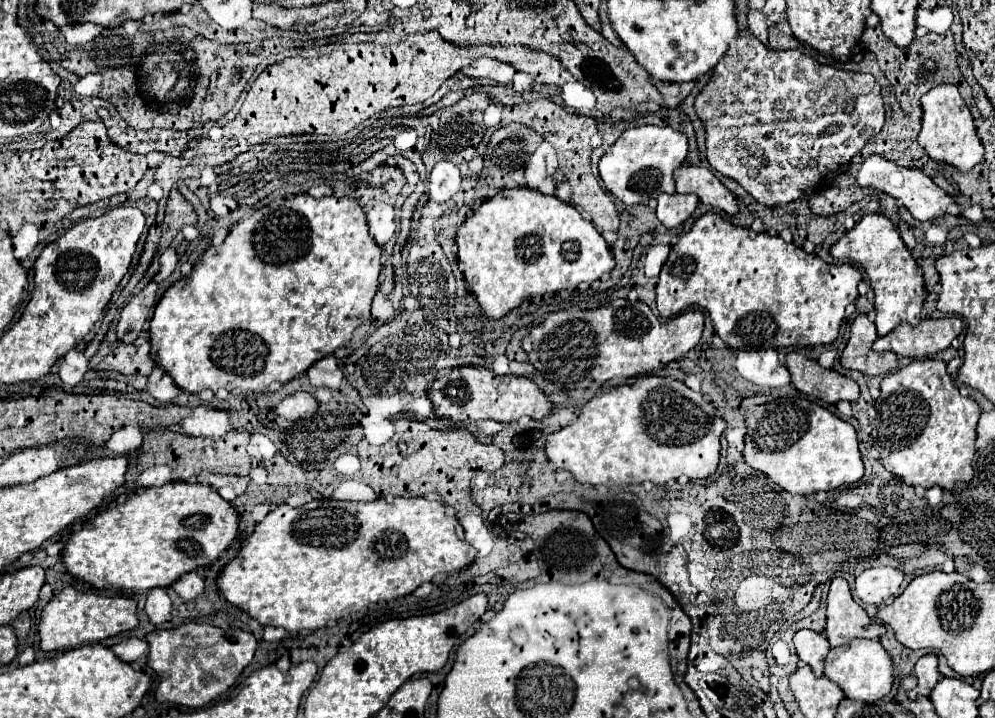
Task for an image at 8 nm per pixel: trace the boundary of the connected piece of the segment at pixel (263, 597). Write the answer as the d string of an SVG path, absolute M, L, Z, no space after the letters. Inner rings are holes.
M395 497L391 503L385 499L371 503L321 499L301 509L279 505L271 511L217 579L219 591L231 605L247 611L261 625L283 627L289 633L299 629L315 631L325 627L327 621L355 613L369 603L409 595L437 573L461 571L477 557L477 549L465 541L459 521L447 513L443 503L425 497Z

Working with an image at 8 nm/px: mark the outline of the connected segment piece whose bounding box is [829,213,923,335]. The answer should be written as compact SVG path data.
M865 215L829 251L835 259L857 261L867 271L871 287L875 291L875 325L879 335L887 335L903 321L911 325L917 325L921 321L923 277L917 271L917 263L905 247L903 239L899 237L895 225L885 215Z

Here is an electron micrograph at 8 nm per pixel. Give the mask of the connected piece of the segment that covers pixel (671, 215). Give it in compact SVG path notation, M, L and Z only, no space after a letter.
M661 193L659 205L657 205L657 217L669 229L679 227L685 219L689 219L693 215L697 203L699 203L697 195L681 195L681 193L665 195L665 193Z

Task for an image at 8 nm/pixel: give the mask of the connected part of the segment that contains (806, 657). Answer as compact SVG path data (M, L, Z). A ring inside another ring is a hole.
M799 629L793 637L797 655L803 663L807 663L813 669L815 677L823 675L823 661L829 653L829 641L823 633L815 633L811 629Z

